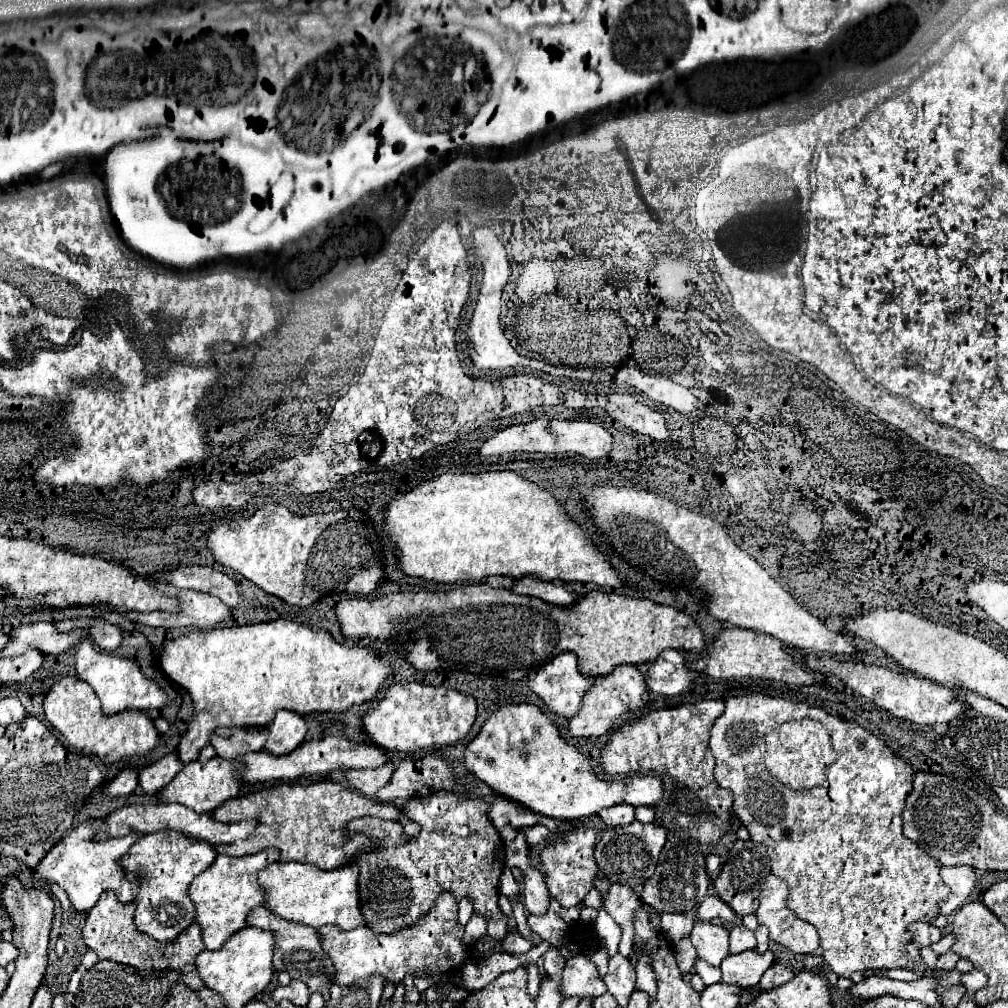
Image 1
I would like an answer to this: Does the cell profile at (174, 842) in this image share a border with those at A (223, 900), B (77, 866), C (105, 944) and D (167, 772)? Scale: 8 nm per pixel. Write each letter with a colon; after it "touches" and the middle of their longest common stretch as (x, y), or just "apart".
A: touches (191, 883)
B: touches (125, 870)
C: touches (150, 935)
D: apart

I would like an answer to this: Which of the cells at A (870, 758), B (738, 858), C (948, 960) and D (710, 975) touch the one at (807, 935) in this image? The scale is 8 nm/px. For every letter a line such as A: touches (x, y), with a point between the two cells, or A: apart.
A: touches (795, 912)
B: touches (759, 892)
C: apart
D: apart

